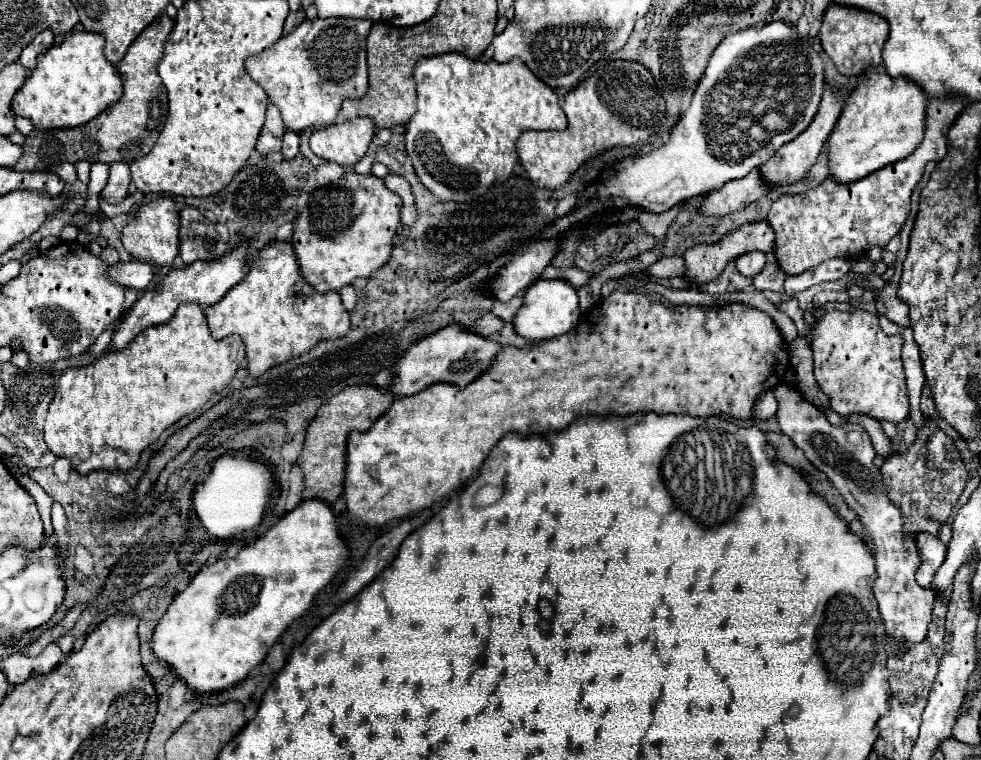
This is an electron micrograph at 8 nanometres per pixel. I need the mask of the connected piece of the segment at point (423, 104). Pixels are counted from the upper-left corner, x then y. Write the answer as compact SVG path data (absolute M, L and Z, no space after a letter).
M439 54L439 56L431 56L431 58L421 58L415 64L415 80L417 80L417 112L415 116L409 120L409 124L405 126L405 148L407 148L407 156L413 162L415 174L419 176L419 180L425 184L425 188L429 188L439 200L453 200L453 202L463 202L463 200L471 200L475 196L481 196L487 192L489 186L499 184L503 180L507 180L509 176L513 176L513 168L517 166L519 158L517 158L517 150L515 150L515 142L521 136L521 132L525 130L565 130L567 128L567 118L565 112L559 106L559 98L557 94L543 82L539 82L539 78L523 64L523 60L513 58L505 64L489 60L489 62L481 62L481 60L471 60L463 54Z

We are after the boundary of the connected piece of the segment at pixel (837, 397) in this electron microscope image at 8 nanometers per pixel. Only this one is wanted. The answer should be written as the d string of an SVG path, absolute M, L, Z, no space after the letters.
M865 310L849 312L849 354L843 364L849 366L845 378L821 378L819 386L831 396L831 408L841 414L867 414L875 420L887 420L893 424L903 422L909 416L909 396L907 382L901 364L901 336L887 336L875 314Z

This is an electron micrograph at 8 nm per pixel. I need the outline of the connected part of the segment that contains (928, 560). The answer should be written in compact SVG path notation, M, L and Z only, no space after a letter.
M925 532L917 534L915 540L917 540L919 556L923 556L923 564L919 566L919 572L917 572L917 582L923 588L935 590L933 576L939 570L939 564L943 564L945 556L947 556L947 546L937 536L931 536Z

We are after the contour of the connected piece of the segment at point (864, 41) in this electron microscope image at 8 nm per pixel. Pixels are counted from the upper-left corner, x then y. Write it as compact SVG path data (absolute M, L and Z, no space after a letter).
M837 4L829 6L819 30L819 38L825 54L835 62L837 70L843 76L859 76L859 72L863 72L867 66L881 64L881 50L887 36L889 36L889 24L885 18Z

